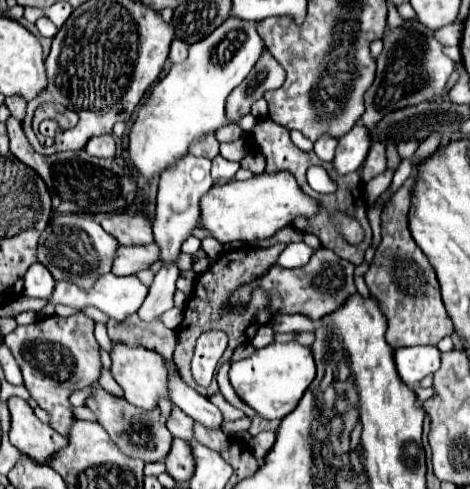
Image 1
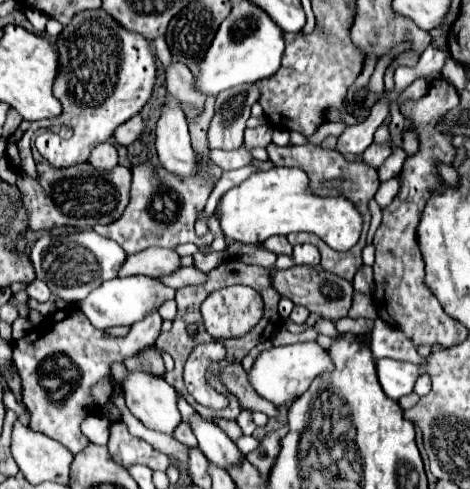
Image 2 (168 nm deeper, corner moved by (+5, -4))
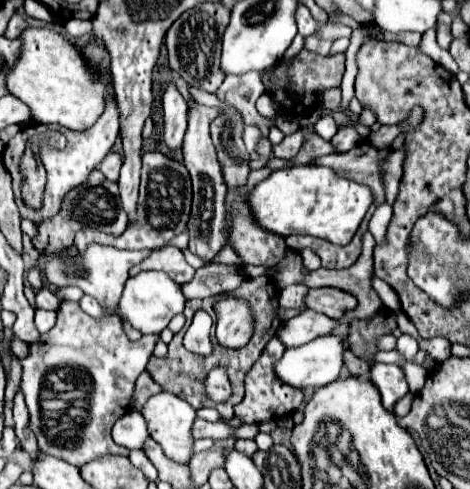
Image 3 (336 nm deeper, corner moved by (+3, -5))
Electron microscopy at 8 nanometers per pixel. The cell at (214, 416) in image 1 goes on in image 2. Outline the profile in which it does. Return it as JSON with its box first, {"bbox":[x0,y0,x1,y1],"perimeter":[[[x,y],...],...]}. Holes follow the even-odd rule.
{"bbox":[189,414,243,468],"perimeter":[[[195,414],[189,420],[197,440],[199,440],[199,450],[209,458],[211,464],[229,468],[229,466],[239,466],[243,462],[243,454],[237,448],[233,440],[213,422],[207,422],[203,416]]]}

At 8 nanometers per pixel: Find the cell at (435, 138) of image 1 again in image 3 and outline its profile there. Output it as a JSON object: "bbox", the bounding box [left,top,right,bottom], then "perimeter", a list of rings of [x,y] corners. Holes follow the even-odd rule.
{"bbox":[369,203,393,243],"perimeter":[[[381,203],[381,205],[375,209],[375,213],[373,213],[371,221],[369,221],[369,231],[373,233],[373,237],[375,237],[377,243],[383,243],[387,225],[389,225],[389,221],[391,221],[391,215],[393,215],[393,207],[391,207],[389,203]]]}

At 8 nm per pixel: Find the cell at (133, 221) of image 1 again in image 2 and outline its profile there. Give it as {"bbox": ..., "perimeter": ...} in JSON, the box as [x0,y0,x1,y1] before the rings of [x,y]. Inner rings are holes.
{"bbox":[93,162,221,254],"perimeter":[[[147,162],[133,166],[133,182],[131,182],[131,202],[125,208],[123,216],[109,224],[109,226],[93,226],[93,230],[105,238],[115,240],[127,254],[137,254],[149,246],[163,246],[163,248],[177,248],[179,244],[193,242],[197,246],[211,244],[213,234],[207,234],[205,238],[197,238],[193,224],[197,216],[203,212],[205,202],[213,190],[213,184],[221,178],[221,168],[211,166],[211,182],[203,178],[177,178],[175,174],[169,174],[163,166],[151,166]],[[157,192],[157,218],[151,214],[153,196]]]}

